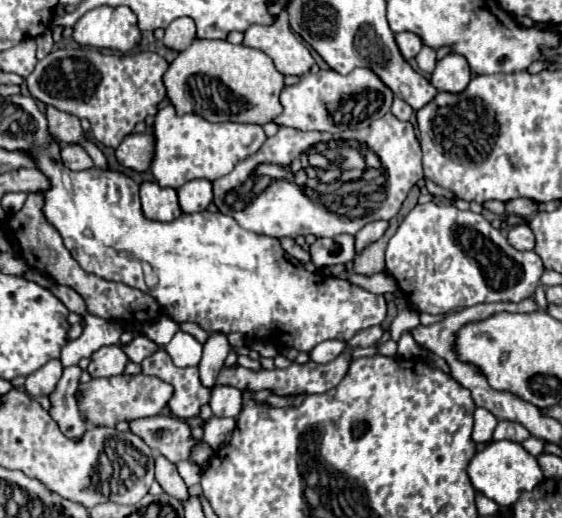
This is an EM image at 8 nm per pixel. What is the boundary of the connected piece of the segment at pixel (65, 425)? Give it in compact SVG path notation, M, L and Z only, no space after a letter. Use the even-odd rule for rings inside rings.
M71 365L65 367L63 377L59 381L59 387L55 389L55 395L51 395L51 415L53 419L59 423L61 431L71 437L71 439L79 439L79 435L83 435L85 431L85 423L81 419L77 401L73 397L77 385L79 385L79 375L83 373L83 369L79 365Z

